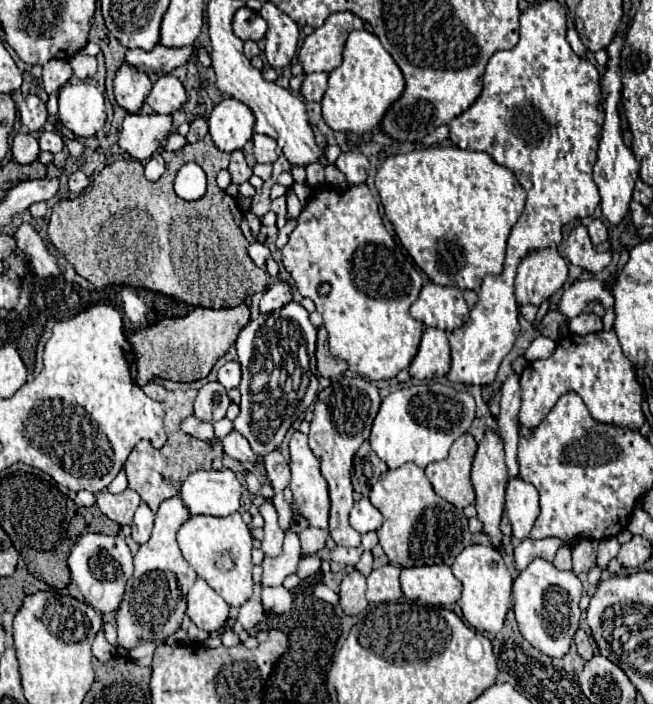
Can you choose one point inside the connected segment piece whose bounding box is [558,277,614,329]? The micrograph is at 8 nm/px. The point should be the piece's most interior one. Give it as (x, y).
(574, 301)

